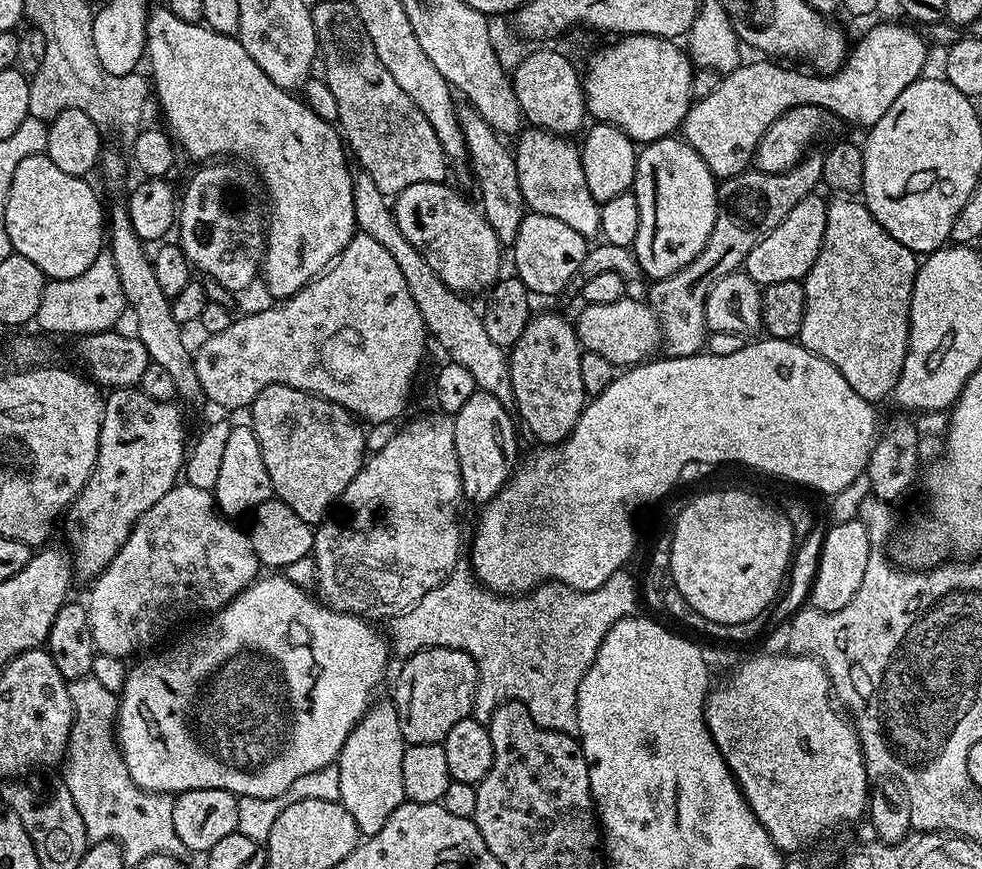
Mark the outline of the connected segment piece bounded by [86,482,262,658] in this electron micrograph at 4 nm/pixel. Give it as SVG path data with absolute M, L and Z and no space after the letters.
M186 482L177 483L176 487L171 488L162 498L158 498L158 502L154 502L154 506L150 506L150 510L146 510L146 514L142 514L142 518L134 526L134 530L130 534L130 538L126 538L126 542L118 550L118 554L106 566L106 570L101 576L95 577L92 593L86 599L86 607L88 609L88 617L90 618L90 630L92 637L96 643L97 653L106 656L118 656L121 658L129 658L135 652L144 654L149 651L148 648L155 640L160 640L183 616L196 616L199 612L208 612L204 614L215 614L221 608L233 600L237 594L244 592L246 589L258 579L262 572L262 565L256 551L252 545L252 537L247 531L244 532L240 528L235 528L233 521L225 516L216 506L216 497L212 492L206 490L198 490L198 486L190 486Z

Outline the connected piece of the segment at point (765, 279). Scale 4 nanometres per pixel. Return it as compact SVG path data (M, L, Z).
M820 194L802 198L786 218L774 230L770 230L756 241L754 250L744 259L742 268L755 284L767 286L774 282L803 281L814 266L818 254L822 250L822 242L826 234L829 201L823 200Z

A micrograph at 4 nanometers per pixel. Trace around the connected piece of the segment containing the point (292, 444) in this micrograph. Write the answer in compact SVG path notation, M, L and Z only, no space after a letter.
M267 384L254 398L251 412L250 426L262 446L275 499L286 502L302 522L323 524L365 462L365 429L342 406L285 384Z

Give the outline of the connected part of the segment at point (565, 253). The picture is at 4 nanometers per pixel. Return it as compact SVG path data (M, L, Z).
M529 211L518 230L518 238L511 245L512 260L516 263L515 275L525 284L529 293L552 296L569 287L571 279L578 274L590 249L585 236L557 218Z

